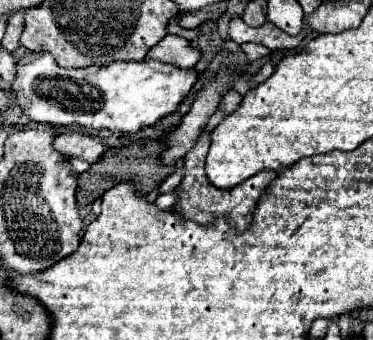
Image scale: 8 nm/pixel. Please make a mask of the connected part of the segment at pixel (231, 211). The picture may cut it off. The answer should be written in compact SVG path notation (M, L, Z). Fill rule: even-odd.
M202 129L196 145L190 149L190 153L186 153L184 157L184 169L186 169L186 177L184 181L178 185L180 189L180 197L176 201L176 209L180 211L182 217L196 221L200 225L210 225L210 221L214 221L220 215L226 215L230 223L242 221L242 223L250 223L250 213L256 207L258 197L264 193L266 185L276 177L276 173L256 173L254 177L250 177L250 181L242 181L242 185L236 185L234 189L230 189L230 193L222 193L222 189L214 189L214 185L210 185L210 181L206 181L206 171L204 171L204 157L206 157L206 149L210 147L210 133Z

